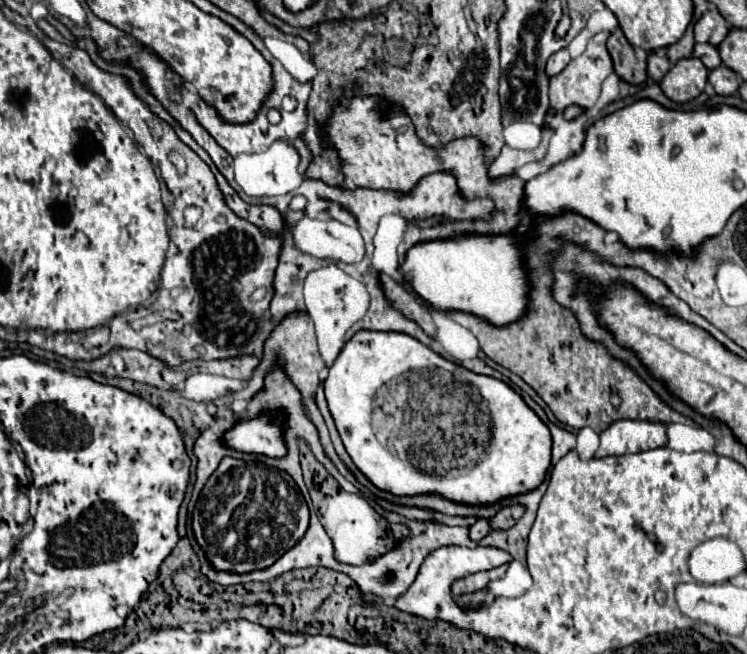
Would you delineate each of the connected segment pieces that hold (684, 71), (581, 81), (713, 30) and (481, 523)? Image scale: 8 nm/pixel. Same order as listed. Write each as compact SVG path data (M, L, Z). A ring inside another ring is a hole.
M695 57L677 61L669 73L661 79L663 93L675 103L687 103L699 97L705 89L709 77L709 69Z
M601 31L597 35L593 35L587 43L587 49L583 55L575 57L569 61L569 65L555 77L551 77L551 85L549 85L549 101L551 101L551 107L557 111L557 113L563 113L565 107L569 105L579 105L581 109L591 109L599 95L601 95L601 83L613 73L613 65L611 65L611 57L605 49L605 41L607 41L609 33L607 31Z
M709 5L707 13L695 23L695 41L697 43L709 43L713 47L719 47L719 43L727 37L729 27L723 15L715 5Z
M481 518L478 519L475 524L473 524L471 527L469 527L469 537L473 541L480 541L483 537L489 533L491 527L489 520Z

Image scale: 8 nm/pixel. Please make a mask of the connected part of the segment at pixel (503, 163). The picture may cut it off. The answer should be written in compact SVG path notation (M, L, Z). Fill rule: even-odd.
M545 143L539 145L539 149L535 149L535 151L515 151L515 149L503 147L499 157L489 167L489 179L491 181L499 181L505 175L513 175L513 173L517 173L519 167L523 167L523 165L527 165L531 161L543 159L545 153L547 153L547 145Z

